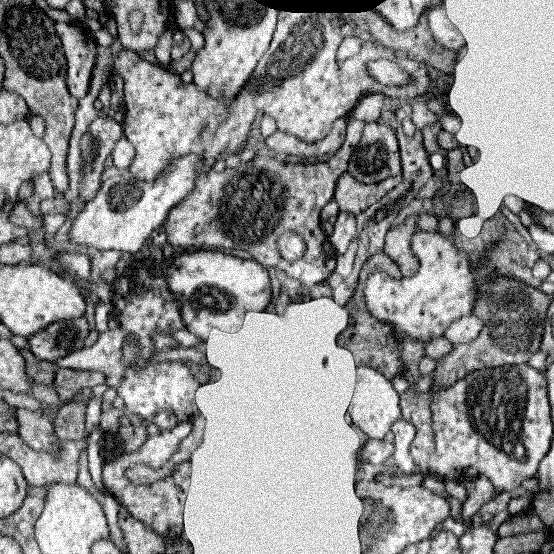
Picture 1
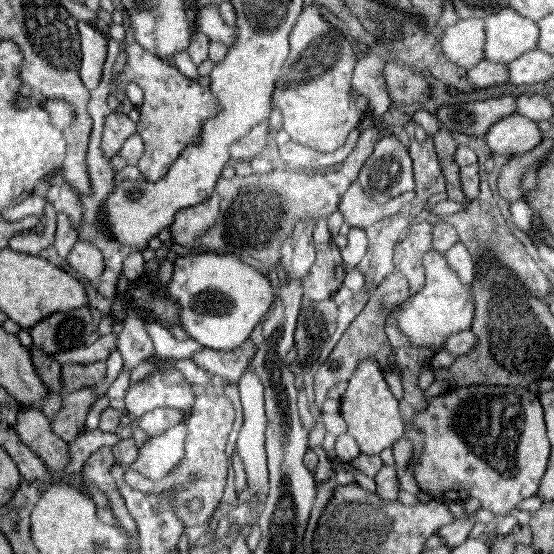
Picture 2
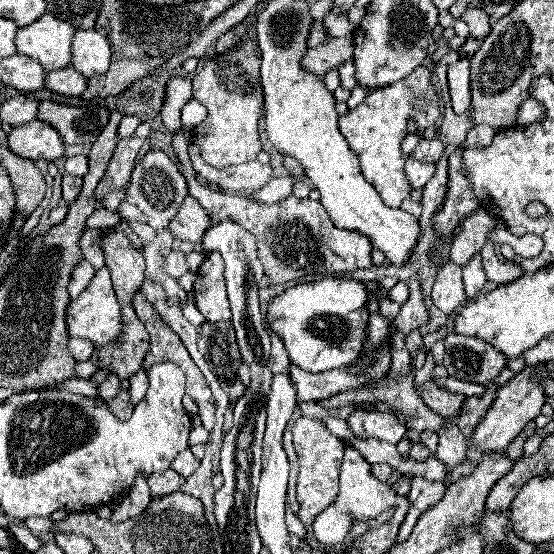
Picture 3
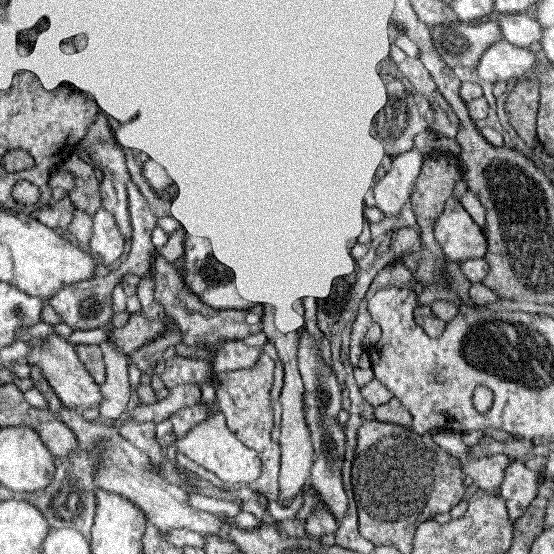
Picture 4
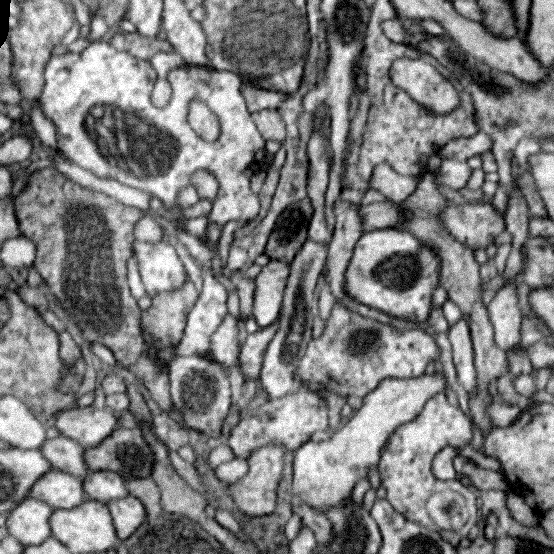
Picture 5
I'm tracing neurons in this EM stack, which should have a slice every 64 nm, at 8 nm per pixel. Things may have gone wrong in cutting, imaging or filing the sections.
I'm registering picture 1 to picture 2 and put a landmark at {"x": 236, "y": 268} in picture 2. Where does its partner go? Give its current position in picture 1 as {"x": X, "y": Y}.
{"x": 229, "y": 264}

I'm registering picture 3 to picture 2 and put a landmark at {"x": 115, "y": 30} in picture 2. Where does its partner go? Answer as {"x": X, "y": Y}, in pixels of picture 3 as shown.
{"x": 435, "y": 58}

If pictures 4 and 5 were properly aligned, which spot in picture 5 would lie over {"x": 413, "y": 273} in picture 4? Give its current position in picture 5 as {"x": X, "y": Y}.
{"x": 207, "y": 233}

